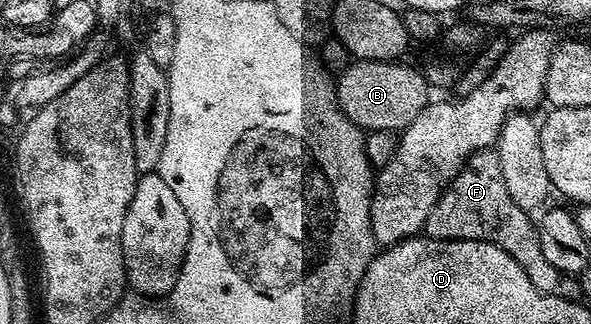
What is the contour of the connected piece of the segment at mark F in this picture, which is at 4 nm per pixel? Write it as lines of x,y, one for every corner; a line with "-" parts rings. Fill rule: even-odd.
483,153
475,156
473,161
464,165
452,181
436,197
434,204
428,208
424,216
425,230
443,237
459,239
479,239
492,245
500,245
532,277
537,287
554,289
559,281
558,266
544,253
538,236
538,225
533,218
527,217
512,205
512,197
508,197
508,185
504,185
502,157
498,153

